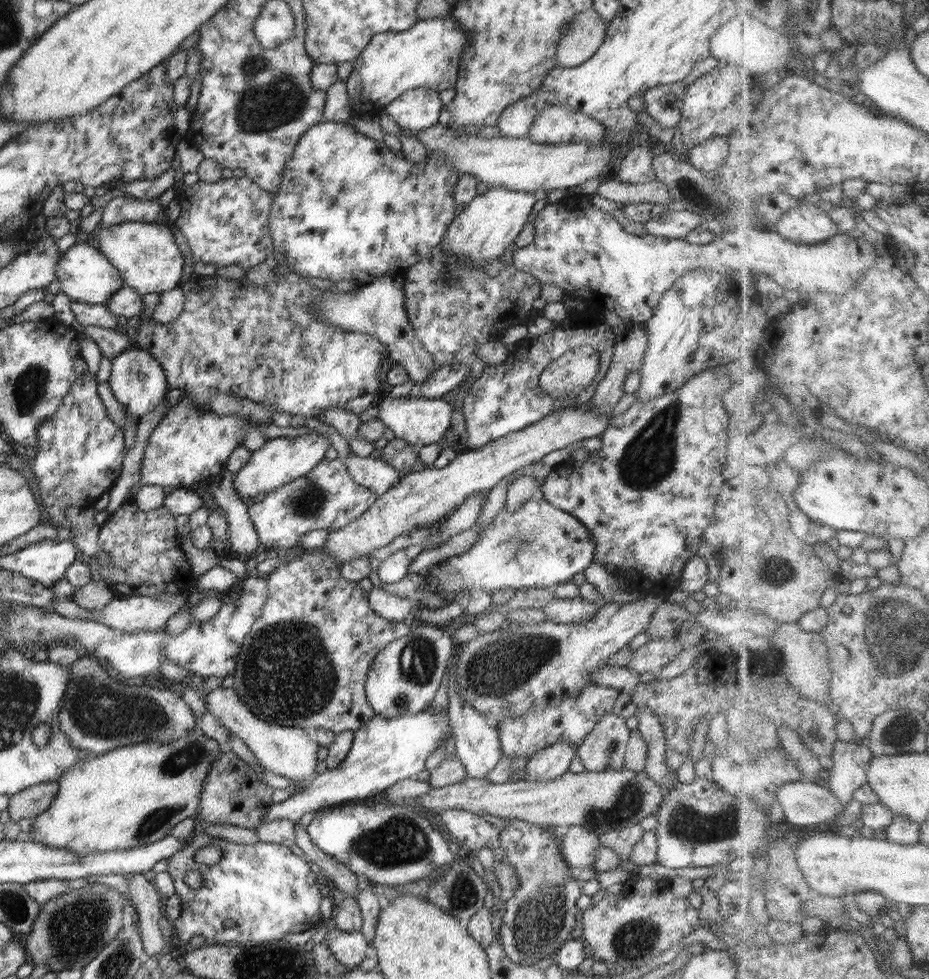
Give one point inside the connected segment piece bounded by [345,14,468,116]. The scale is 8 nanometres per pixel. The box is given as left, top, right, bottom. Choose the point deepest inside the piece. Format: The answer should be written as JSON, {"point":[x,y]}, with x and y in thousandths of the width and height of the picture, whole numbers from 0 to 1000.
{"point":[460,56]}

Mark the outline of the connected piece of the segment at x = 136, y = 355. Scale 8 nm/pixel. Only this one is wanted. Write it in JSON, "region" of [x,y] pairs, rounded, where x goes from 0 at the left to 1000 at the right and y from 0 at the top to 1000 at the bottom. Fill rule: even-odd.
{"region":[[[140,353],[133,360],[119,366],[119,383],[115,391],[119,394],[125,409],[131,413],[138,424],[147,427],[163,422],[179,408],[181,390],[177,376],[159,359]]]}

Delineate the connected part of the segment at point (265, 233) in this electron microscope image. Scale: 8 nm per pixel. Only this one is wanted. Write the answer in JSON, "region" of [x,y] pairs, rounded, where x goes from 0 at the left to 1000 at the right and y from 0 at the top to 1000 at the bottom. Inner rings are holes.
{"region":[[[252,180],[228,187],[214,184],[199,191],[195,200],[199,202],[189,231],[200,242],[209,267],[228,269],[236,277],[252,269],[267,275],[290,267],[295,258],[290,235],[293,197],[279,192],[265,180]]]}

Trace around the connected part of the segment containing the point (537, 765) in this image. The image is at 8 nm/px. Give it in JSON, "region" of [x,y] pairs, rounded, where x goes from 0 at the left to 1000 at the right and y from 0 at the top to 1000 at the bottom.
{"region":[[[602,758],[579,766],[565,781],[567,798],[590,798],[609,791],[616,775],[621,771],[618,759]]]}

